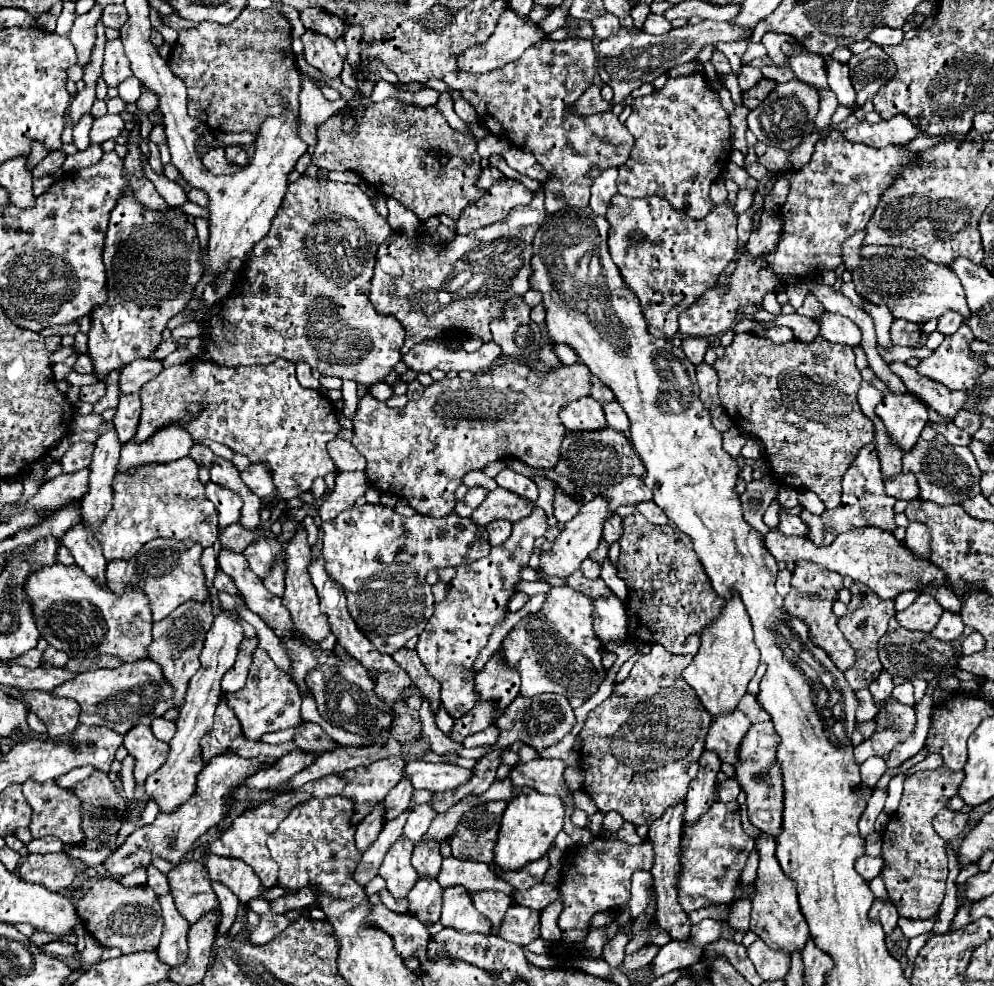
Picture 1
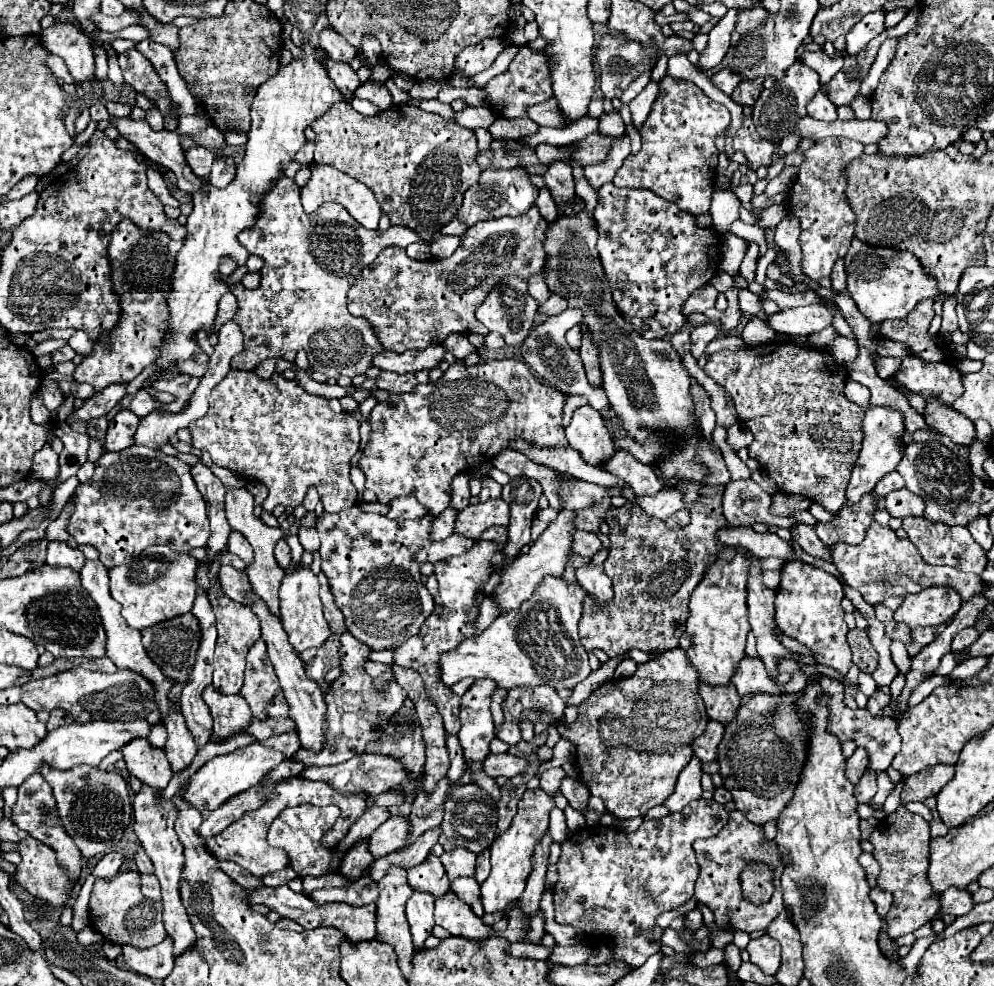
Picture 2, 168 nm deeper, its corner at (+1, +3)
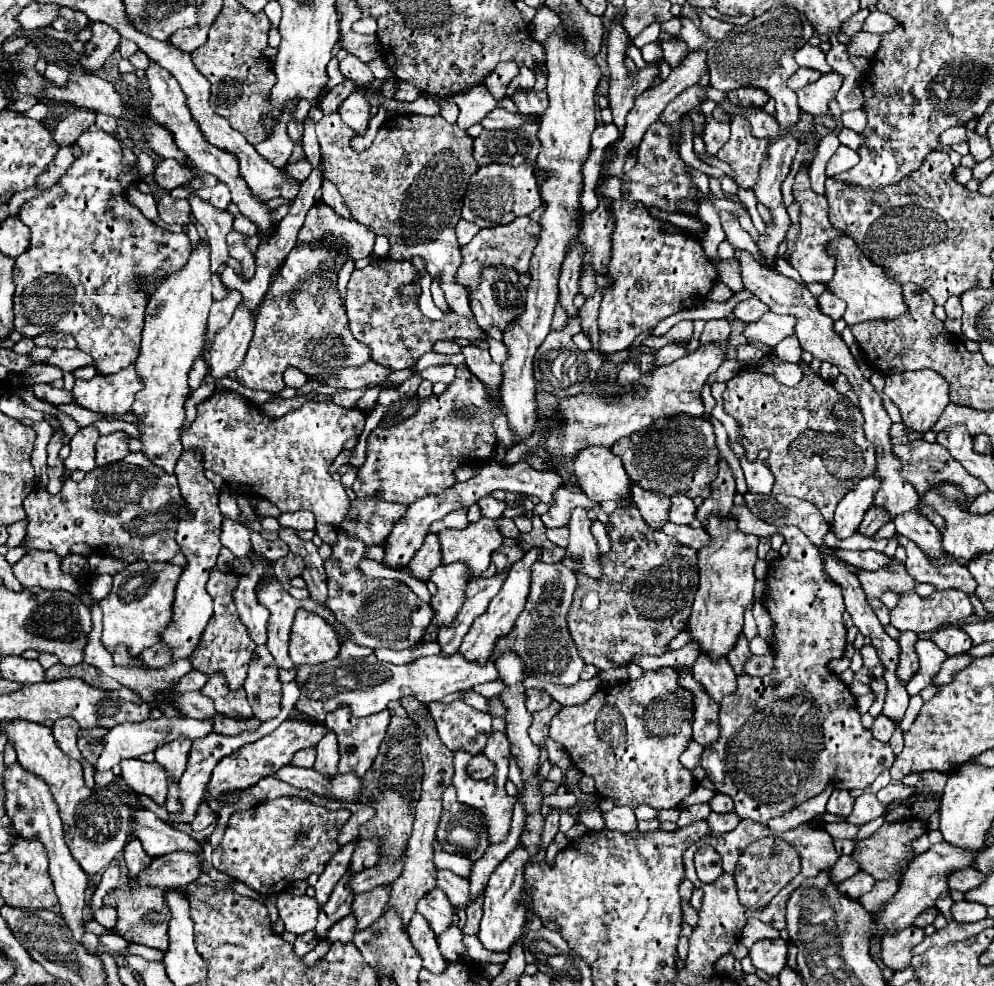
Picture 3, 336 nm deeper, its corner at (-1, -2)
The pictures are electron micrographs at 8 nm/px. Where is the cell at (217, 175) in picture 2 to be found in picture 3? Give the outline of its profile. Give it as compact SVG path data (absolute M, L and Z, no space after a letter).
M216 184L214 188L212 188L212 198L210 198L210 202L212 202L212 206L216 206L216 208L226 208L228 206L228 202L230 202L230 190L228 190L228 186L224 186L224 184Z

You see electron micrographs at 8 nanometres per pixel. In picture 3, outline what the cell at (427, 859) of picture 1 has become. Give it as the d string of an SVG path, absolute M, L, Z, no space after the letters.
M434 888L428 894L424 894L424 898L420 898L418 912L430 922L436 936L442 934L454 922L452 920L454 918L454 908L440 888Z

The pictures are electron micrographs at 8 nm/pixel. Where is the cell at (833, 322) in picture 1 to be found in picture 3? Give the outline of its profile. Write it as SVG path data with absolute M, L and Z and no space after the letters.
M768 312L760 320L748 324L748 328L744 330L744 336L748 340L758 340L768 346L776 346L780 340L794 334L794 326L796 326L796 318L788 314L778 316L778 314Z

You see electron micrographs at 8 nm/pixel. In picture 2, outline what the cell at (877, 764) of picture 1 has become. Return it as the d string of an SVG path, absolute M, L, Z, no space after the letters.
M864 773L862 781L854 787L854 797L858 799L858 803L868 805L874 795L876 795L876 773Z

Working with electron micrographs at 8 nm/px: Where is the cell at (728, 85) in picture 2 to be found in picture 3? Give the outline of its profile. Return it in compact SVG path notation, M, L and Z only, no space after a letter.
M690 86L690 88L686 88L676 100L672 100L672 102L664 108L660 120L666 122L666 124L672 124L672 122L680 120L684 114L688 114L690 110L700 108L702 102L708 100L708 98L706 98L706 90L708 90L708 88L710 88L710 86Z

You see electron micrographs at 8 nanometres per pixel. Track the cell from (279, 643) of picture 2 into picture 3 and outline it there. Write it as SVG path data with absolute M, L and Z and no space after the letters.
M328 730L328 734L316 744L316 764L314 768L326 776L334 776L338 770L338 746L336 746L336 734Z

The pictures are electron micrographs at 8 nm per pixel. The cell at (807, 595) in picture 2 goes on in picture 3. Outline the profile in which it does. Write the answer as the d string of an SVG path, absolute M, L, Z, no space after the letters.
M746 504L734 506L730 516L742 532L750 532L759 538L761 535L782 534L790 546L786 556L780 556L770 564L766 592L762 596L762 604L774 622L772 650L776 656L776 670L762 678L738 678L736 692L720 704L720 738L704 750L700 766L714 782L716 790L734 800L734 812L740 818L766 824L770 818L778 818L808 798L820 794L830 780L836 782L836 788L864 790L878 778L880 772L890 770L894 750L888 742L872 738L872 732L862 726L856 710L856 698L826 666L832 658L844 656L846 628L842 622L844 598L840 594L840 586L836 586L836 582L832 582L832 578L824 572L820 550L812 546L812 542L808 542L796 526L772 526L756 518Z

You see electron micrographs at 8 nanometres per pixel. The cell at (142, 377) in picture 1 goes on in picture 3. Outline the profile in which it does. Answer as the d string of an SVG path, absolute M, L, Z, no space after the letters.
M94 424L80 428L80 432L70 440L70 450L72 452L64 460L64 466L66 466L68 472L74 472L76 468L80 468L84 472L90 472L96 466L94 446L96 446L98 438L100 438L100 434L98 434Z

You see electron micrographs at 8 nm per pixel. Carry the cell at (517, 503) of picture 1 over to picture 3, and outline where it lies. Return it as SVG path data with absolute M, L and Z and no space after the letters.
M480 518L478 522L470 522L464 530L442 530L440 532L440 546L442 546L442 564L450 562L464 562L470 568L470 576L480 576L490 566L490 554L502 546L504 536L496 530L494 518Z

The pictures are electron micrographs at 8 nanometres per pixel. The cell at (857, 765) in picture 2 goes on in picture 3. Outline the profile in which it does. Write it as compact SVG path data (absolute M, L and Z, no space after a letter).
M834 790L830 800L828 800L826 812L840 814L840 816L850 816L852 806L854 806L854 798L850 796L850 790Z

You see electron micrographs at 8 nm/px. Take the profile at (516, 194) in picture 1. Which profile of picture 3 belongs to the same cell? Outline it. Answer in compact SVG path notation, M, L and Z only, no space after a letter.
M486 164L480 166L478 172L470 178L468 190L464 196L462 218L476 224L478 228L492 228L500 224L508 224L518 216L532 214L542 204L540 190L534 178L532 166L506 166L506 164Z

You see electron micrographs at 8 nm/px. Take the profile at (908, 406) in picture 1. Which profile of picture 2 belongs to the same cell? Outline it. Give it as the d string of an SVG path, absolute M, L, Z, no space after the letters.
M868 407L862 429L864 429L862 451L860 451L860 457L858 457L854 469L852 469L850 483L846 487L846 505L850 505L850 507L856 505L866 493L870 493L874 489L874 485L886 473L892 473L898 467L898 461L902 459L900 441L902 441L902 433L904 433L904 419L902 419L900 411L884 409L884 407Z

